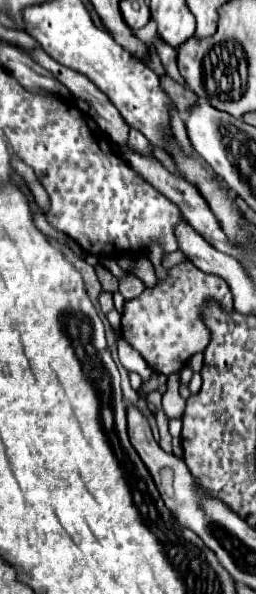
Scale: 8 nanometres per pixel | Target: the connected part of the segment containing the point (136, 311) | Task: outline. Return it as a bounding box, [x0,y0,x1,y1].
[121,261,233,375]

